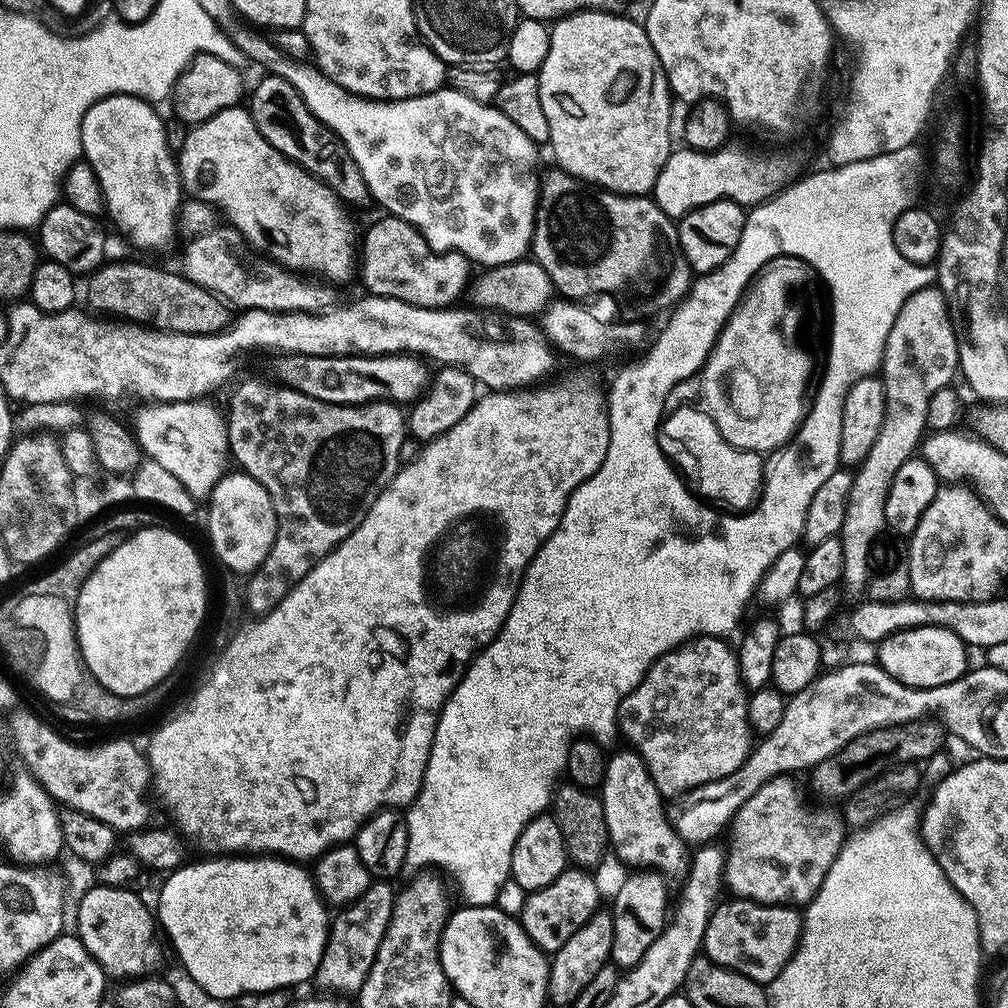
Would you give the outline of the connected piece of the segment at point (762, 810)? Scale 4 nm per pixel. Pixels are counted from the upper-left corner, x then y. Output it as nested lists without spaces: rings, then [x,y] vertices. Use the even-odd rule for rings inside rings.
[[[791,775],[775,776],[762,790],[757,790],[734,814],[726,829],[728,848],[724,852],[723,883],[733,897],[753,900],[756,904],[783,904],[785,906],[807,906],[816,897],[834,858],[842,850],[846,839],[846,824],[841,813],[832,808],[815,808],[808,804],[800,789],[799,779]]]

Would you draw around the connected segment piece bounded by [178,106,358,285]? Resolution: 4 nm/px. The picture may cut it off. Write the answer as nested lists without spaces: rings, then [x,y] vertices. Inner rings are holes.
[[[247,107],[227,108],[206,118],[206,122],[189,127],[186,146],[182,146],[178,153],[178,167],[183,191],[191,199],[212,205],[251,247],[253,244],[260,251],[257,253],[281,268],[290,268],[297,274],[311,274],[333,285],[357,275],[358,234],[356,238],[356,228],[348,217],[349,209],[344,201],[339,200],[335,192],[330,191],[317,176],[310,175],[302,165],[287,160],[282,153],[274,150],[274,146],[262,138]]]

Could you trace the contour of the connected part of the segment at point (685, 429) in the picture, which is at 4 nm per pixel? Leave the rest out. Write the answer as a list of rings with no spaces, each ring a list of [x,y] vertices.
[[[703,407],[676,408],[661,419],[656,437],[669,464],[684,478],[694,495],[725,514],[751,512],[760,501],[766,460],[761,453],[730,446]]]

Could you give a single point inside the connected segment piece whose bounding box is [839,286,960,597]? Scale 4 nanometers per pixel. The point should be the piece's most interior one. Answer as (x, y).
(922, 354)

